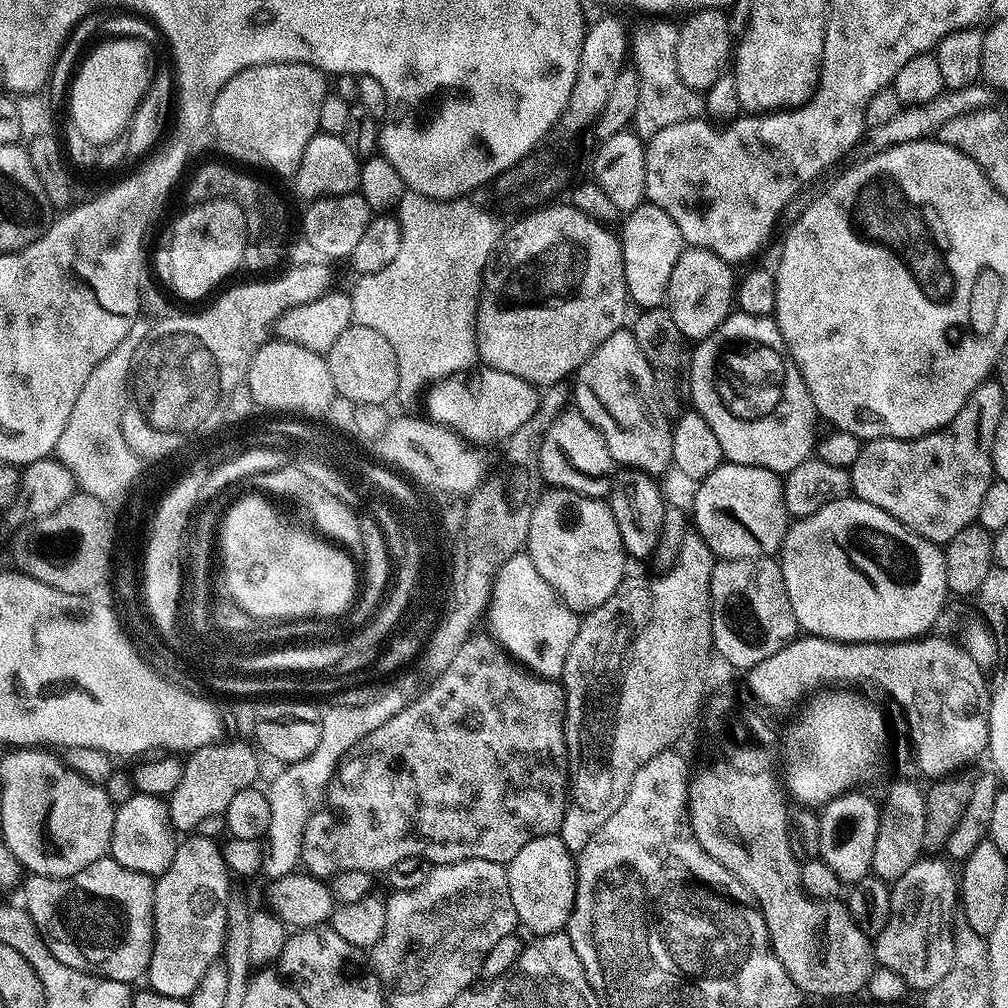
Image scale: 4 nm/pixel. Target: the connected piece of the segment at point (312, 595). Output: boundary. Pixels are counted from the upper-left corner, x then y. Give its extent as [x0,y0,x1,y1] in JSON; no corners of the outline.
[218,494,356,622]

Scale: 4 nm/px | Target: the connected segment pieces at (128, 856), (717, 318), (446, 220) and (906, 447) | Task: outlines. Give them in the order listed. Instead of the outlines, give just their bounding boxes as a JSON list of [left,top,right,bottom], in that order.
[[110,792,178,878],[666,246,738,342],[350,190,506,397],[850,378,1006,546]]

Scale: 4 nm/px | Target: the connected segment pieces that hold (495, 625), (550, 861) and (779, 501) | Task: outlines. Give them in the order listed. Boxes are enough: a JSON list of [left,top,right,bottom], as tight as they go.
[[486,554,581,678],[508,835,576,934],[690,462,790,560]]

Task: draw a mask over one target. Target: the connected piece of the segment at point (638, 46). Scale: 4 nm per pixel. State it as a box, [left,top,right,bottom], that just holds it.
[632,20,705,138]

